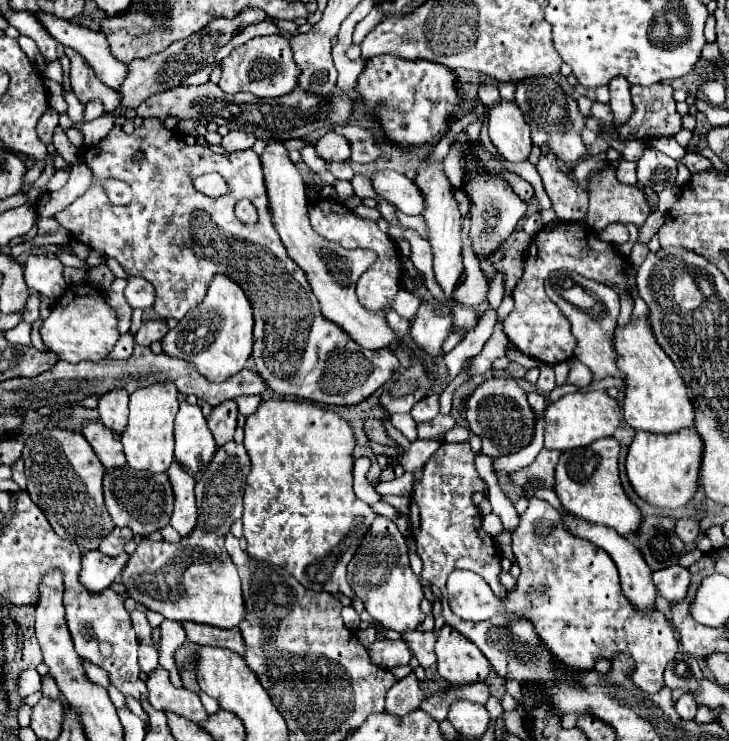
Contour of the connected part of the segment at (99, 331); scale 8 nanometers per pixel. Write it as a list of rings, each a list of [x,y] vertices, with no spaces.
[[[86,283],[68,285],[64,295],[54,305],[50,317],[44,321],[40,333],[42,333],[44,345],[52,349],[58,355],[58,359],[64,359],[68,363],[80,363],[86,359],[100,361],[108,357],[116,341],[120,339],[118,313],[114,307],[106,303],[106,297],[102,295],[102,291]]]

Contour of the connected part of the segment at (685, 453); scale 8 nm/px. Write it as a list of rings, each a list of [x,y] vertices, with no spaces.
[[[694,429],[676,431],[672,435],[652,435],[638,431],[626,457],[628,479],[644,501],[656,507],[682,507],[694,497],[698,489],[702,451],[704,443]]]

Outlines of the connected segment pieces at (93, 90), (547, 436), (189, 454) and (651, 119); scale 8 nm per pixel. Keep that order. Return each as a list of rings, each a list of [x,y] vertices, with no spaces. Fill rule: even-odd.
[[[68,47],[64,49],[66,57],[72,63],[70,69],[70,81],[72,81],[72,89],[74,95],[82,101],[88,103],[92,99],[100,99],[106,107],[106,111],[114,111],[120,103],[122,103],[122,95],[110,87],[106,87],[92,71],[92,67],[84,61],[84,57],[76,51],[70,51]]]
[[[578,391],[546,405],[544,411],[544,447],[570,451],[586,447],[596,439],[610,437],[620,425],[620,405],[606,391]]]
[[[180,401],[180,409],[176,415],[176,461],[188,469],[188,473],[196,473],[202,465],[212,461],[216,453],[216,441],[206,425],[206,419],[200,411],[200,405],[190,405],[188,401]]]
[[[654,83],[648,87],[632,85],[632,117],[618,127],[620,141],[646,137],[674,137],[682,129],[682,117],[676,111],[672,97],[674,89],[668,83]]]

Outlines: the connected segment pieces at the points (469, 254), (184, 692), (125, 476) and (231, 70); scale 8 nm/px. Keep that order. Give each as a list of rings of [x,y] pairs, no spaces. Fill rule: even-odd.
[[[464,215],[464,219],[462,219],[462,239],[464,239],[462,261],[464,261],[464,269],[466,269],[466,281],[454,289],[452,299],[462,305],[468,305],[468,307],[478,307],[488,295],[488,281],[486,281],[480,265],[476,263],[478,257],[468,239],[468,229],[470,229],[470,215]]]
[[[160,665],[146,677],[148,700],[152,707],[162,711],[172,711],[182,717],[188,717],[196,723],[208,719],[198,695],[184,687],[174,687],[170,683],[170,675]]]
[[[128,465],[106,469],[104,475],[104,503],[116,527],[128,527],[134,535],[146,537],[146,533],[154,533],[160,527],[168,525],[174,493],[166,473],[146,473],[146,471],[132,471]]]
[[[264,35],[250,39],[242,47],[234,49],[226,59],[222,59],[220,87],[226,93],[248,91],[256,97],[274,99],[294,91],[298,87],[296,83],[298,77],[300,77],[300,69],[296,67],[296,63],[292,63],[292,49],[288,39],[284,39],[282,35]]]

